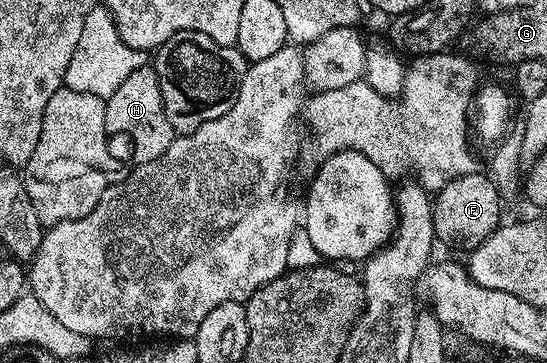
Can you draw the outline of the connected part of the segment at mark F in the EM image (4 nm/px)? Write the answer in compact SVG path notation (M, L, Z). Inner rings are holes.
M481 171L472 174L464 174L460 178L456 178L452 182L448 182L433 197L432 207L434 209L434 235L439 241L442 240L450 248L463 248L466 254L474 251L476 246L480 246L480 242L487 240L489 236L496 231L503 223L502 217L502 200L497 186L489 175L483 174Z

